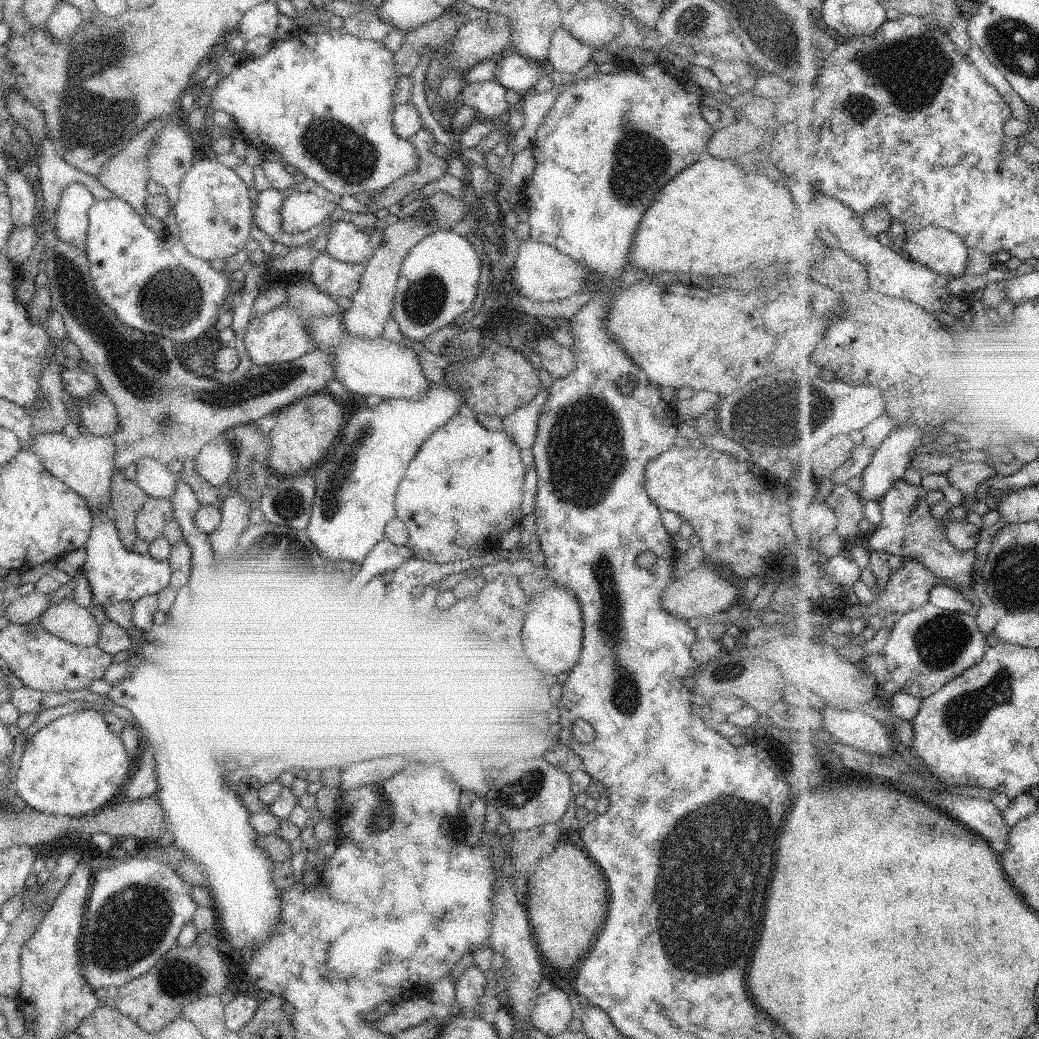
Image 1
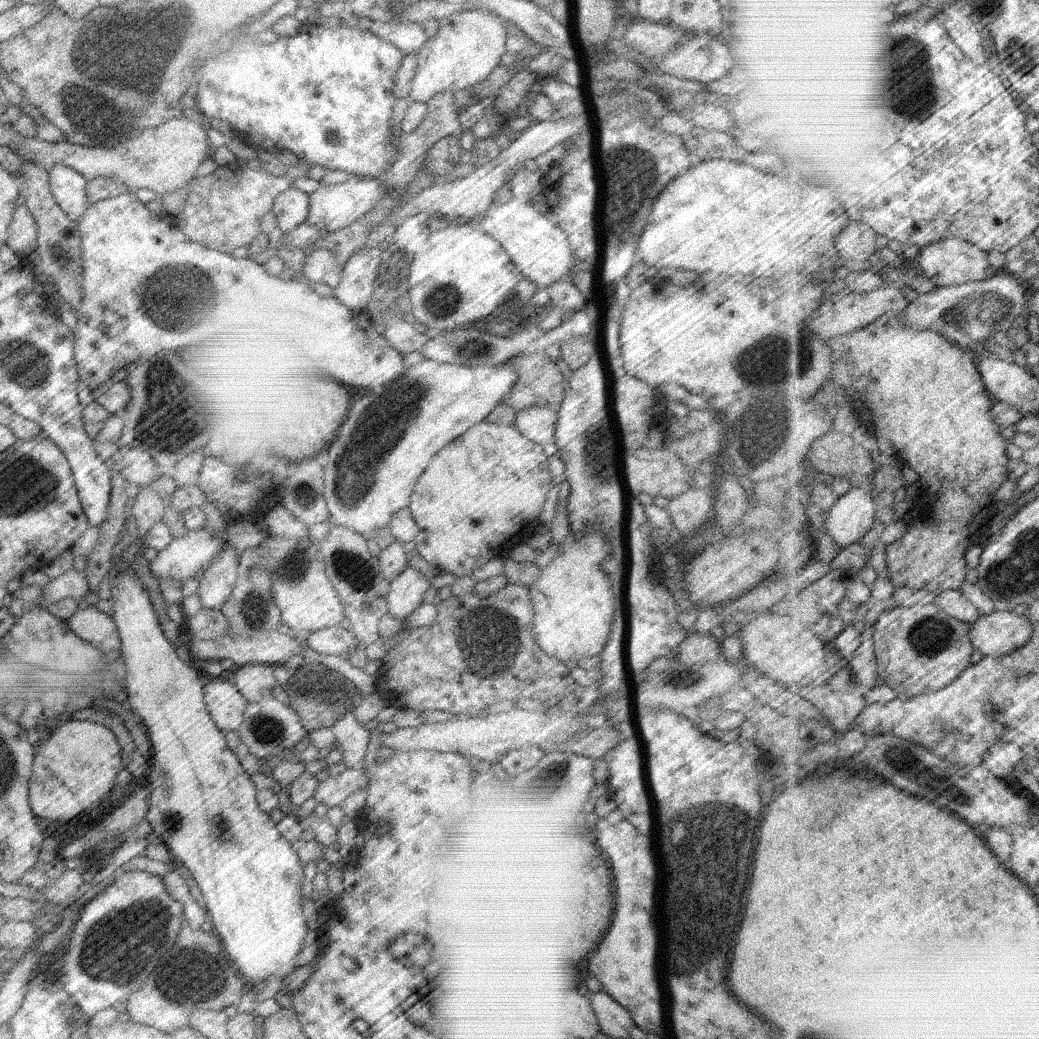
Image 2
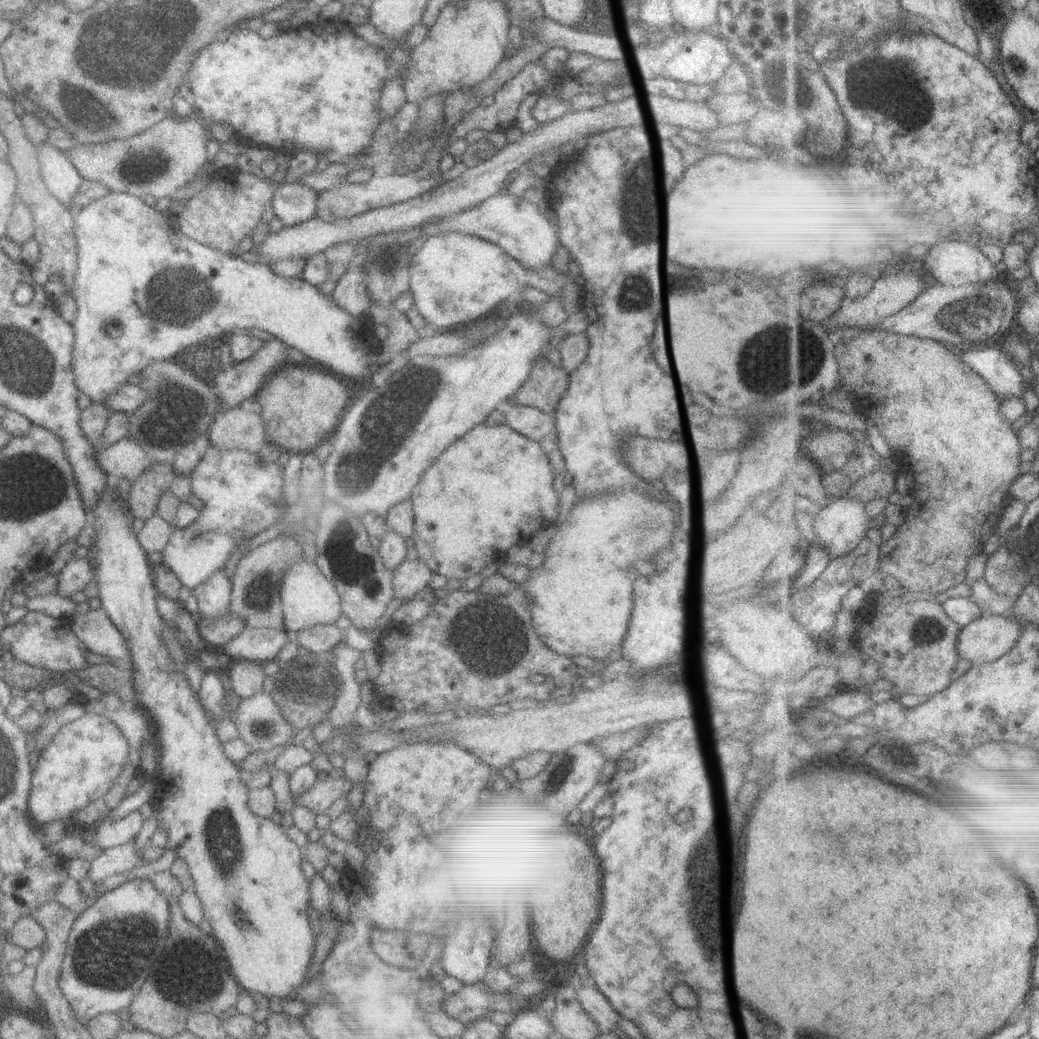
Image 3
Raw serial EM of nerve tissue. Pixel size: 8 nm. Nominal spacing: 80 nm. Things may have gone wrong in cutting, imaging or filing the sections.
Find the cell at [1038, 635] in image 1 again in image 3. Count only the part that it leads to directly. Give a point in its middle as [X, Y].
[990, 638]

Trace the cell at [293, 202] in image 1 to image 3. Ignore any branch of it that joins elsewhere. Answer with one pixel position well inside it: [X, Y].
[345, 201]

